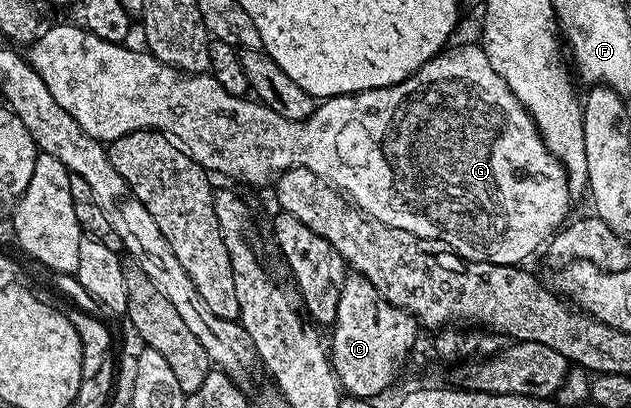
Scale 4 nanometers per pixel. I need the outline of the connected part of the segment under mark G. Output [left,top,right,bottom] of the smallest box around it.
[25,23,573,267]

